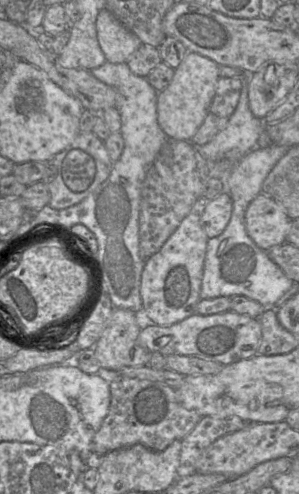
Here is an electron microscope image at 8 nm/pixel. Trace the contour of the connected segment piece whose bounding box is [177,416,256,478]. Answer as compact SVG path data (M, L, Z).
M238 416L227 418L202 417L194 429L181 440L180 465L177 469L178 478L196 473L198 459L215 440L241 430L248 424L256 423L248 423Z

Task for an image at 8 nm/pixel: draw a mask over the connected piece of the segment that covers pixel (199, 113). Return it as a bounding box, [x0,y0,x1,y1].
[157,52,220,141]

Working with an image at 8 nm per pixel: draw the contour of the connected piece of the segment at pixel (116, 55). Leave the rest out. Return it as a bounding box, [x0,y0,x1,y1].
[96,8,142,63]

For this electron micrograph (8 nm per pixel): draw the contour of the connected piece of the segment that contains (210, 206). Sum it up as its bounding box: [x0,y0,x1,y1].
[201,193,233,238]

